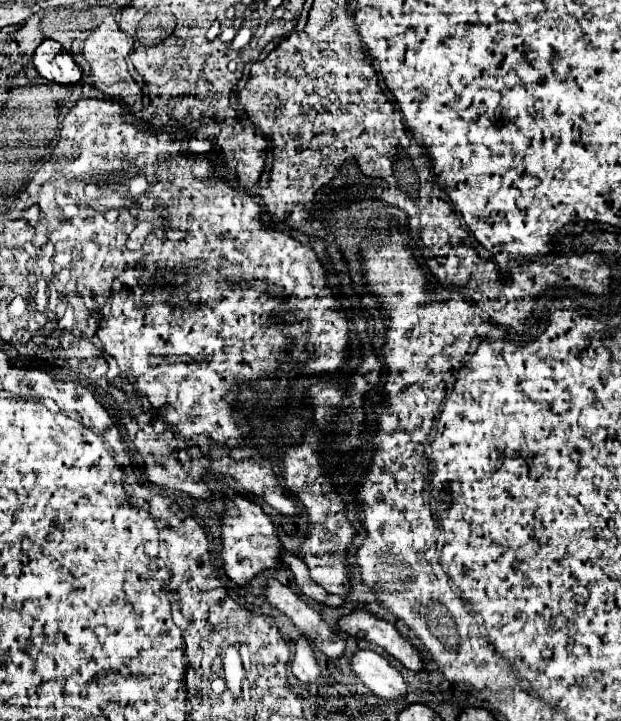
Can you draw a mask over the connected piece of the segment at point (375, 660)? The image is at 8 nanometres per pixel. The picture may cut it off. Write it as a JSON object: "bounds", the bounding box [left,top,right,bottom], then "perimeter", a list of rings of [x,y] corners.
{"bounds":[349,649,407,699],"perimeter":[[[361,649],[351,655],[349,665],[351,665],[351,671],[357,675],[357,679],[361,679],[363,685],[369,687],[375,695],[383,699],[405,697],[407,685],[401,673],[383,655],[369,649]]]}

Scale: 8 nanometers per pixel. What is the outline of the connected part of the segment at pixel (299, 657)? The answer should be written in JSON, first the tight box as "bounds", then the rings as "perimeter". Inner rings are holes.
{"bounds":[291,637,319,683],"perimeter":[[[299,637],[295,641],[295,657],[291,663],[291,671],[301,683],[315,683],[319,677],[319,667],[315,661],[313,647],[305,637]]]}

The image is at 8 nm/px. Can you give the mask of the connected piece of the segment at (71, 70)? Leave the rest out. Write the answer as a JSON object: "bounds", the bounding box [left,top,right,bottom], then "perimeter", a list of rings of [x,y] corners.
{"bounds":[33,41,81,85],"perimeter":[[[43,41],[33,53],[33,65],[41,77],[53,83],[71,85],[81,79],[81,69],[57,41]]]}

